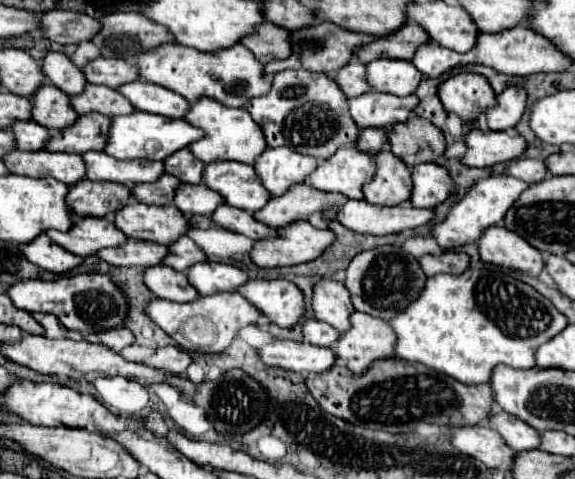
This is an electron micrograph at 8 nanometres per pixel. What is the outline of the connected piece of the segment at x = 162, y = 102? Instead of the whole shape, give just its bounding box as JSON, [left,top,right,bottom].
[119,80,191,118]

